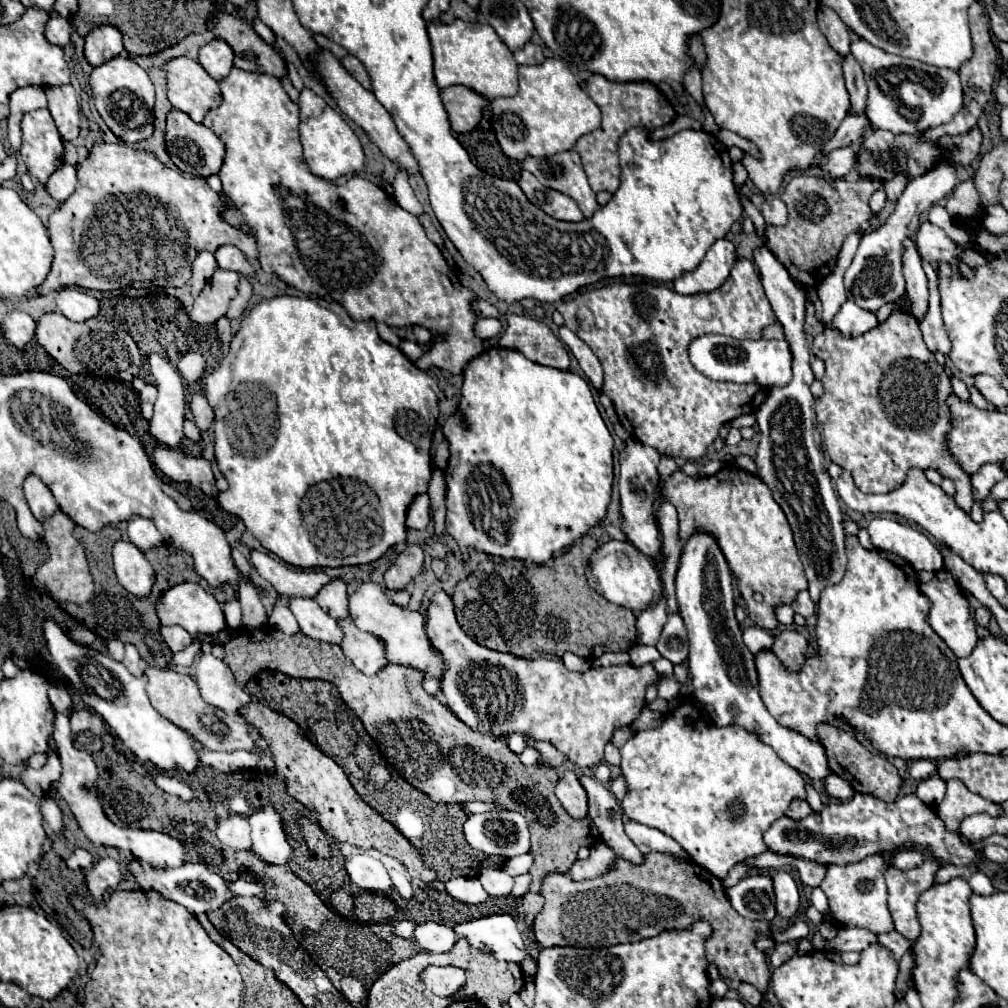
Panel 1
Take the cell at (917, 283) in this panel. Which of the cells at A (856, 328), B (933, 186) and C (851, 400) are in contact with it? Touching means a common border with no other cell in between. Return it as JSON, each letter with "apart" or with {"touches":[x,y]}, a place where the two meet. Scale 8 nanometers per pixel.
{"A":"apart","B":{"touches":[902,266]},"C":{"touches":[914,316]}}

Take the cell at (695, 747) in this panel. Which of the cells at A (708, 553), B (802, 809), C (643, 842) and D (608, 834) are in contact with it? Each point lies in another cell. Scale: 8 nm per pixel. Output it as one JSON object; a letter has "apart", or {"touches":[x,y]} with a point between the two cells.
{"A":{"touches":[750,731]},"B":{"touches":[791,801]},"C":{"touches":[662,832]},"D":{"touches":[622,809]}}

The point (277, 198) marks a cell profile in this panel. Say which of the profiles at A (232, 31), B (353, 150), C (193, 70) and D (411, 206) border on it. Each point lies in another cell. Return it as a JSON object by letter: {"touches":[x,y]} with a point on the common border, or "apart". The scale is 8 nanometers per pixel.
{"A":{"touches":[257,72]},"B":{"touches":[301,148]},"C":{"touches":[217,105]},"D":{"touches":[401,206]}}

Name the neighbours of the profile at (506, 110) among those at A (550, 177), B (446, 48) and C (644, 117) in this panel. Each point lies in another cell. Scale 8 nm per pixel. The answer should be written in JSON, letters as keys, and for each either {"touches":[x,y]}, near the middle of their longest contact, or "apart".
{"A":{"touches":[547,155]},"B":{"touches":[515,93]},"C":{"touches":[597,108]}}

